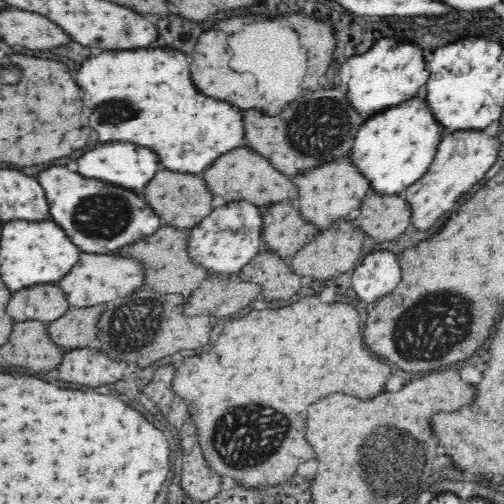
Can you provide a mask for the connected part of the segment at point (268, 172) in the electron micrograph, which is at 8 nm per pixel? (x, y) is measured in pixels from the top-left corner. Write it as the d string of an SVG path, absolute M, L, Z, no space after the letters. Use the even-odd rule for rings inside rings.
M236 148L224 156L220 156L210 168L202 172L202 180L206 182L210 194L214 198L222 198L226 202L250 202L256 208L292 200L296 198L296 186L286 176L280 176L280 172L274 172L274 168L262 160L262 156L256 156L256 152L246 148Z

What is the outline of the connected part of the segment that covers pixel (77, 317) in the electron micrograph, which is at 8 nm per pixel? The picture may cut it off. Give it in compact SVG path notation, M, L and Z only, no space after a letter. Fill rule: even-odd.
M102 306L92 308L72 308L68 314L48 323L48 336L57 347L64 352L74 348L84 348L94 340L96 332L96 320L104 310Z

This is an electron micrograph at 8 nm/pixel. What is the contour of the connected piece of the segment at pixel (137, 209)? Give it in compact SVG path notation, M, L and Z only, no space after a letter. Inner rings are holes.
M52 166L40 172L36 178L46 192L52 220L82 252L104 254L110 250L118 250L120 246L132 244L160 228L160 218L152 216L152 210L146 208L146 204L130 190L116 190L116 186L102 180L86 180L64 166ZM88 228L90 244L84 244Z

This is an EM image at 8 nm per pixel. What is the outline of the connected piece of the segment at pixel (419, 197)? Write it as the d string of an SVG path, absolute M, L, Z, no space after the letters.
M484 132L446 134L438 146L434 162L428 168L428 172L402 193L403 199L408 202L414 228L420 232L430 230L448 210L452 210L452 200L458 202L458 198L464 192L468 192L478 180L482 180L482 176L494 164L496 154L498 154L498 140L488 138Z

